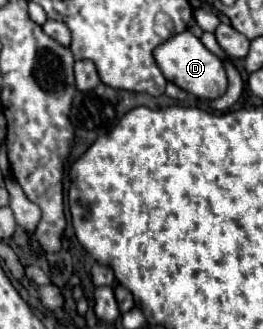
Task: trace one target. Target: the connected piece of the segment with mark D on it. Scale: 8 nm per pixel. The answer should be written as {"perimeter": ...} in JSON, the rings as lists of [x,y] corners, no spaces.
{"perimeter":[[[189,29],[179,35],[173,35],[165,43],[157,45],[157,49],[153,51],[153,57],[155,57],[155,63],[167,81],[175,83],[177,87],[181,87],[183,91],[187,91],[199,99],[213,101],[213,99],[221,97],[227,89],[227,75],[225,75],[225,67],[223,67],[221,59],[217,55],[213,55],[201,43],[201,39],[195,37]]]}

